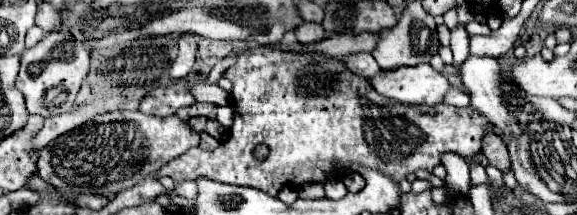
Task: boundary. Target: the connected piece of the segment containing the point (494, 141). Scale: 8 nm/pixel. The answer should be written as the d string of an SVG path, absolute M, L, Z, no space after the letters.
M488 132L486 144L482 146L482 154L488 158L490 166L496 166L500 170L508 170L510 168L510 156L508 156L508 150L502 150L502 148L504 148L502 140L494 132Z

